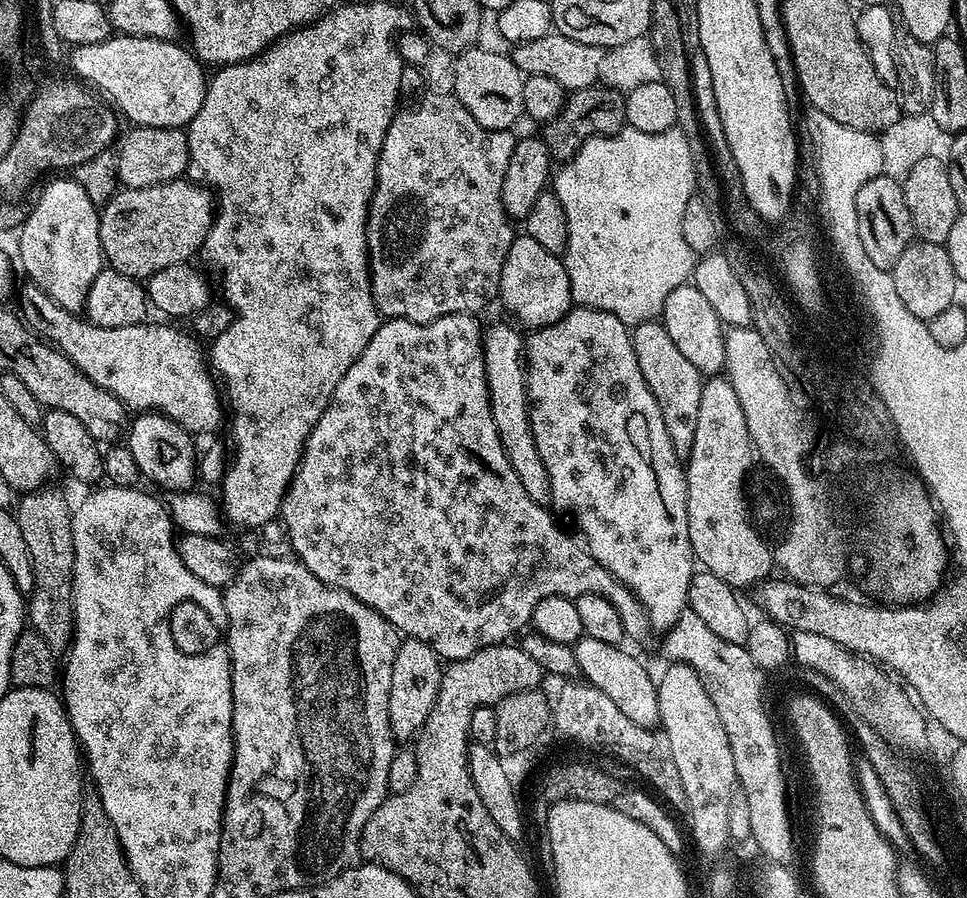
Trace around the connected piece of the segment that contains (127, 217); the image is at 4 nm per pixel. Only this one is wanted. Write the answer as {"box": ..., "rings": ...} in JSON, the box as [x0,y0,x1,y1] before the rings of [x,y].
{"box":[99,178,214,282],"rings":[[[187,178],[179,180],[171,180],[165,184],[155,184],[154,186],[146,186],[145,188],[125,188],[121,187],[119,190],[113,191],[106,203],[99,209],[100,214],[100,249],[104,252],[104,258],[107,267],[118,270],[122,274],[126,274],[130,278],[139,280],[141,282],[147,281],[148,277],[158,274],[158,270],[166,270],[166,266],[174,266],[175,264],[189,263],[193,258],[192,255],[199,253],[204,247],[204,239],[212,225],[212,218],[214,215],[214,196],[209,189],[199,185],[193,184]]]}

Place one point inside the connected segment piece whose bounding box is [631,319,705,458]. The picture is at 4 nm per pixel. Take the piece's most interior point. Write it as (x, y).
(677, 385)

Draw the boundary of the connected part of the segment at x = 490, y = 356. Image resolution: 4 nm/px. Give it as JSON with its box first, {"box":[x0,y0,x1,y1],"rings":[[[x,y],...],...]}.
{"box":[483,324,552,506],"rings":[[[492,324],[489,328],[487,325],[483,329],[490,414],[494,418],[494,426],[498,426],[498,438],[502,438],[506,458],[510,458],[514,474],[518,474],[518,482],[522,482],[522,490],[530,494],[534,503],[548,506],[552,502],[550,478],[546,474],[542,458],[538,458],[538,446],[534,446],[532,423],[528,417],[530,401],[526,375],[526,340],[523,335],[520,337],[519,327],[508,324]]]}

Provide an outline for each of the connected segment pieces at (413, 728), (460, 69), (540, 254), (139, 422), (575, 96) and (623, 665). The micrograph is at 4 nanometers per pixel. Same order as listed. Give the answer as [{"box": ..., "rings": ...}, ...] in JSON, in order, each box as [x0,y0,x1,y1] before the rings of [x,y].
[{"box":[388,638,441,742],"rings":[[[411,638],[401,643],[394,658],[394,670],[390,674],[390,698],[388,699],[390,730],[397,741],[403,742],[408,739],[411,741],[423,728],[438,698],[441,675],[441,658],[429,644]]]},{"box":[451,47,525,130],"rings":[[[480,47],[467,48],[453,59],[456,61],[452,64],[451,91],[482,126],[490,130],[511,129],[511,124],[524,116],[522,86],[525,75],[514,66],[511,55],[504,53],[503,56],[492,48]]]},{"box":[498,234,574,329],"rings":[[[527,234],[517,235],[500,271],[498,300],[499,303],[504,303],[505,310],[513,316],[511,319],[525,329],[545,328],[558,322],[574,307],[570,294],[570,278],[564,269],[563,259],[557,253],[538,246],[538,242],[534,242],[534,238]]]},{"box":[126,410,198,492],"rings":[[[144,410],[137,416],[127,425],[126,447],[134,454],[141,477],[168,492],[191,489],[198,480],[198,447],[192,441],[193,433],[160,412]]]},{"box":[542,86,626,161],"rings":[[[605,86],[579,88],[577,92],[568,92],[560,113],[543,125],[542,139],[553,161],[571,160],[577,150],[593,136],[614,136],[621,132],[626,127],[624,97],[623,91]]]},{"box":[576,635,660,729],"rings":[[[583,635],[576,641],[576,667],[587,683],[606,694],[631,722],[648,729],[655,729],[660,723],[658,714],[658,690],[654,676],[644,669],[636,656],[631,656],[619,644],[598,642],[598,638]]]}]

